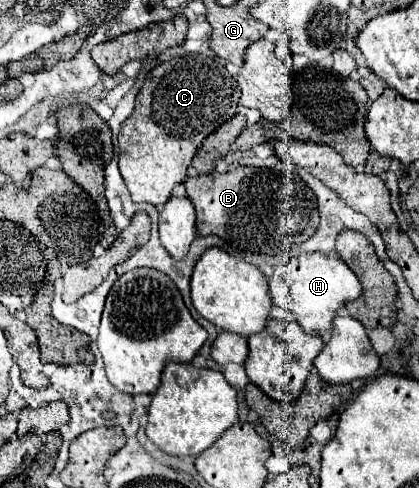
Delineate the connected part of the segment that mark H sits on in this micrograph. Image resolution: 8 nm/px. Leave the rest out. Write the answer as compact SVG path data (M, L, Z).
M307 253L277 265L273 277L269 279L269 291L273 303L281 309L291 311L305 333L329 335L337 309L343 307L347 301L357 299L363 289L355 273L337 255Z

